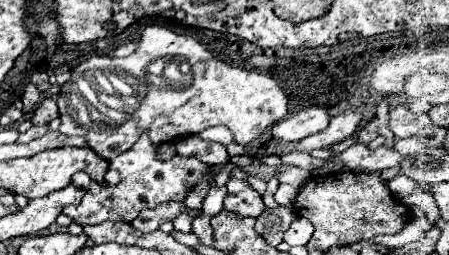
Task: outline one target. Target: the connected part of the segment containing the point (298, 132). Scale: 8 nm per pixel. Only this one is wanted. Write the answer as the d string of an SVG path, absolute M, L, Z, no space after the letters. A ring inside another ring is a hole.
M311 106L299 114L277 122L271 128L271 134L277 142L299 142L311 134L321 132L329 124L329 114L323 106Z

